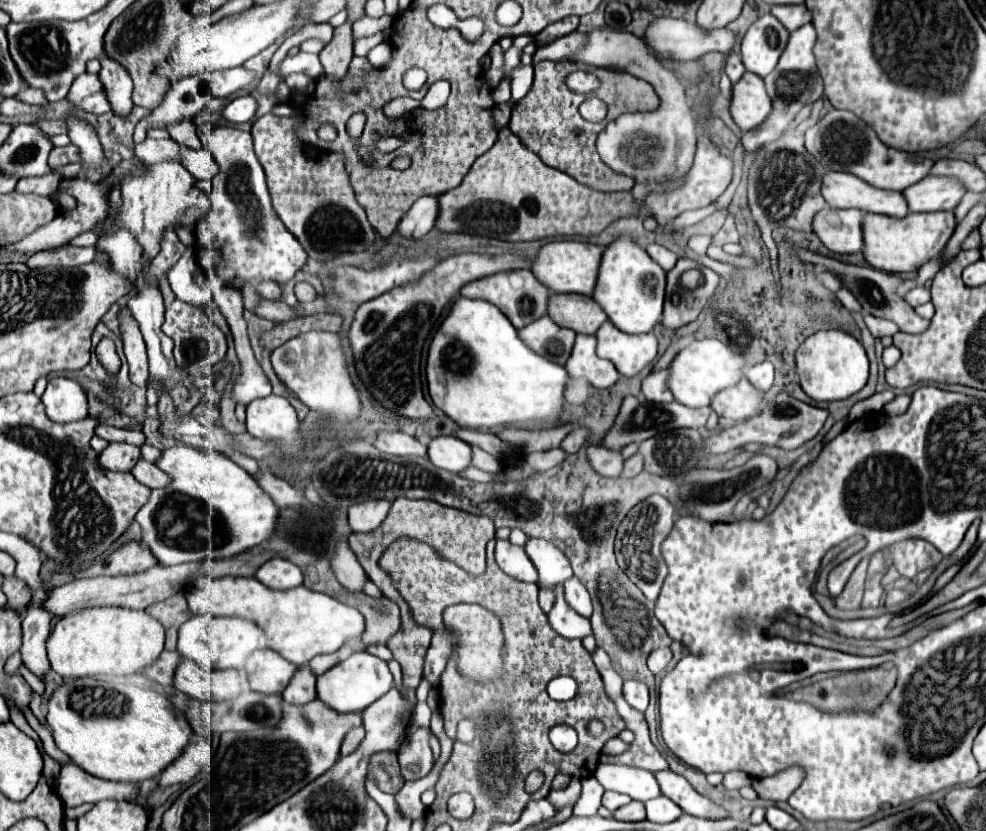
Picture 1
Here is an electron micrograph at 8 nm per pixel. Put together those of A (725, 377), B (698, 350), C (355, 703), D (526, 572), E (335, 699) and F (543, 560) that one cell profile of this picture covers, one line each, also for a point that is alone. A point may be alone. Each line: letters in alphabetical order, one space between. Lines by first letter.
A B
C E
D
F

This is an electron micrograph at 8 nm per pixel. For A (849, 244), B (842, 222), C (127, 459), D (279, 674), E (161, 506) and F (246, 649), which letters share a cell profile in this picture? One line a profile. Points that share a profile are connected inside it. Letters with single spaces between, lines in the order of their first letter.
A B
C
D
E
F

